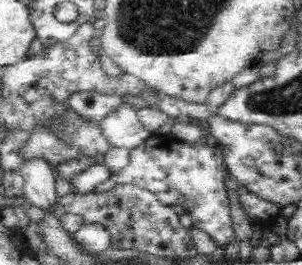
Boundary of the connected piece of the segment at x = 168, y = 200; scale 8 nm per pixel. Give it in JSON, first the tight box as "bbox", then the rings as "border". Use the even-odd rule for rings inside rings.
{"bbox":[94,135,234,247],"border":[[[152,135],[130,150],[130,161],[118,174],[100,183],[94,192],[104,193],[118,185],[133,185],[155,195],[165,206],[182,205],[190,214],[192,226],[208,235],[219,247],[226,247],[234,238],[226,179],[230,179],[224,166],[223,153],[218,145],[208,146],[196,142],[186,145],[170,137],[166,143],[154,147]]]}

